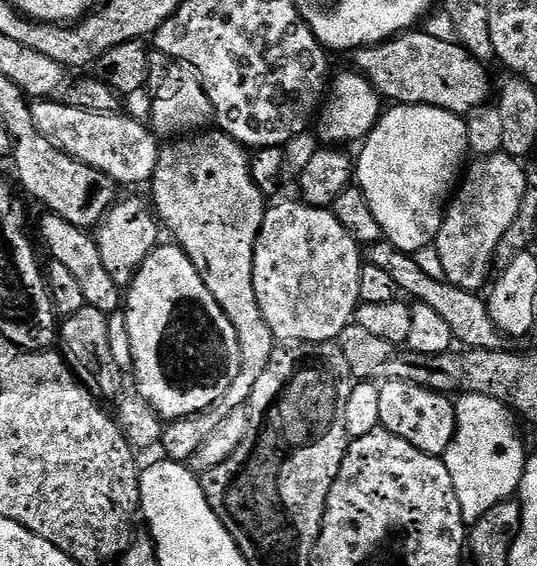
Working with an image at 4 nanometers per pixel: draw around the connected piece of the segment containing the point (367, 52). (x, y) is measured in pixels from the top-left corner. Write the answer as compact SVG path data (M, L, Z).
M406 31L397 34L389 41L380 45L366 45L352 54L352 68L366 77L375 87L377 94L386 102L399 105L430 105L443 111L451 111L458 115L468 115L475 109L481 108L490 100L489 73L479 58L473 57L466 51L465 46L456 40L444 41L433 33L417 33Z

